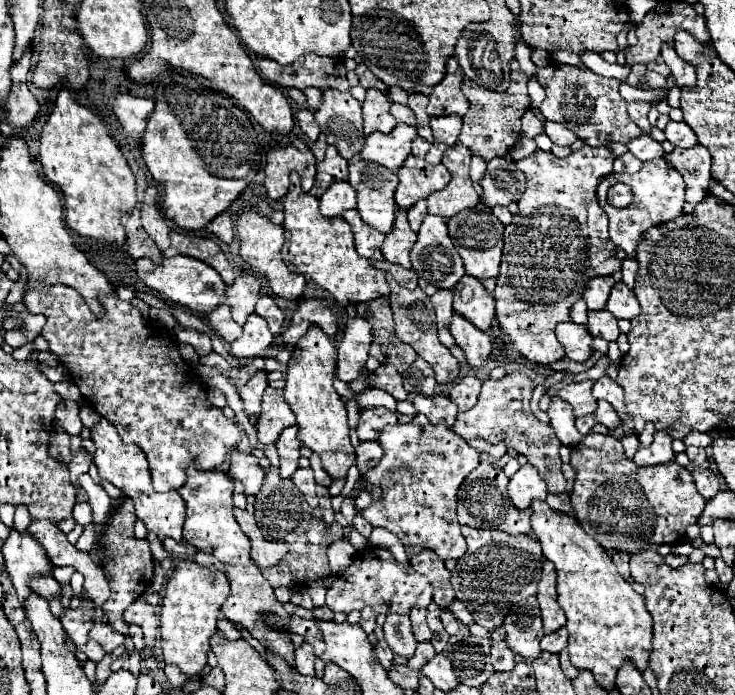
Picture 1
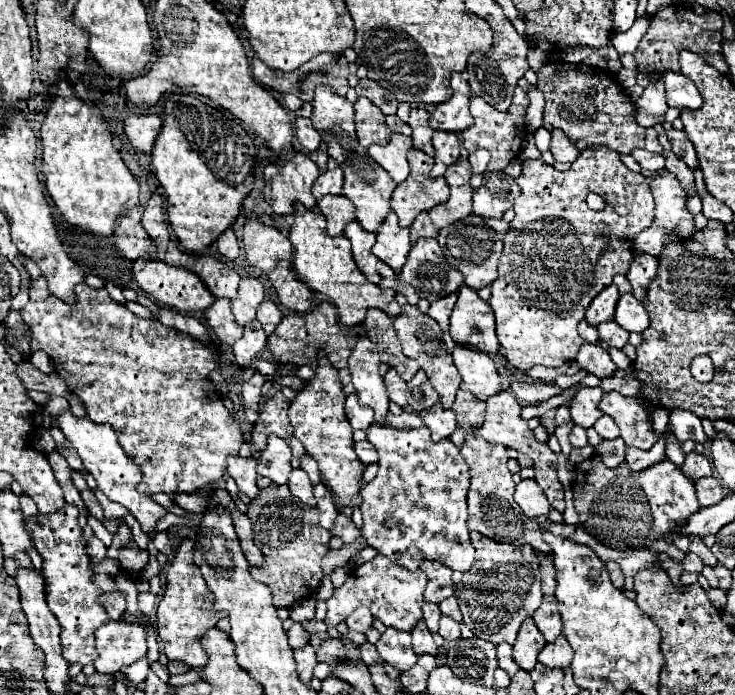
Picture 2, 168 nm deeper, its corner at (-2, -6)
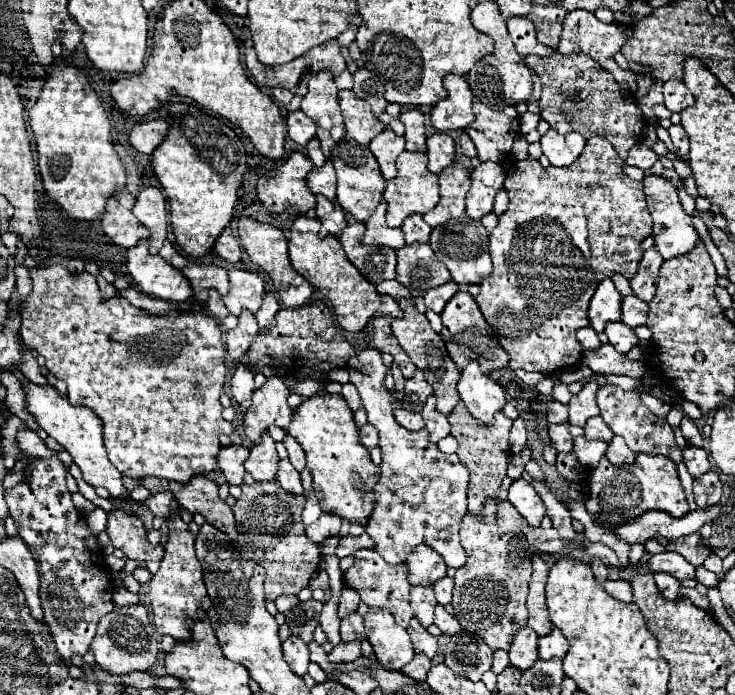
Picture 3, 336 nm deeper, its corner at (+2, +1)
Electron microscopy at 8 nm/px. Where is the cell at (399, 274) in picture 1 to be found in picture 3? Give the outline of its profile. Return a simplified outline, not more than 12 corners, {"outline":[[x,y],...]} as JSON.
{"outline":[[382,281],[378,293],[408,299],[410,291],[398,281]]}

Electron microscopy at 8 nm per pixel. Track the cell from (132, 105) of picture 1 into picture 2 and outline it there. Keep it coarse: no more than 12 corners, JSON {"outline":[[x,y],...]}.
{"outline":[[132,114],[124,122],[130,144],[150,154],[162,120]]}

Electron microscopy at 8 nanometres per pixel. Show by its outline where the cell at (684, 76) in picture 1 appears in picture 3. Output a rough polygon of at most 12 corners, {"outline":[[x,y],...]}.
{"outline":[[682,81],[664,83],[664,105],[672,113],[694,105]]}

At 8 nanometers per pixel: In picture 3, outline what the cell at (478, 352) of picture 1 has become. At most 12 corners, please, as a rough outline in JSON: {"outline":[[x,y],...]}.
{"outline":[[478,361],[460,371],[458,393],[486,425],[506,403],[504,387]]}

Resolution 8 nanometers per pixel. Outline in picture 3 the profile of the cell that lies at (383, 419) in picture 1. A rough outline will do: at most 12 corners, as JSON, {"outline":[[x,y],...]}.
{"outline":[[394,409],[396,421],[406,429],[422,429],[420,413]]}

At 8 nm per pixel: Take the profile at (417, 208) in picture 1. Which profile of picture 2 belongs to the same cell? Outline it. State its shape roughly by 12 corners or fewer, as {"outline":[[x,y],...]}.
{"outline":[[422,212],[410,226],[412,244],[418,238],[436,238],[438,230]]}

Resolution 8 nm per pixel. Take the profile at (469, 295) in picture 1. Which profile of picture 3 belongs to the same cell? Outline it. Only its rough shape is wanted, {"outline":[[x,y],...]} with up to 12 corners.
{"outline":[[468,291],[442,311],[442,339],[458,369],[508,365]]}

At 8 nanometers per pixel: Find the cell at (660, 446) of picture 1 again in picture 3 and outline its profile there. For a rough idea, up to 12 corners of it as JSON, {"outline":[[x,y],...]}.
{"outline":[[614,437],[608,447],[606,459],[614,465],[630,465],[636,453]]}

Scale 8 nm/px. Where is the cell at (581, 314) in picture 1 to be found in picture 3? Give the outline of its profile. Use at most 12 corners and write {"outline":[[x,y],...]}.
{"outline":[[592,327],[578,329],[584,349],[598,349],[600,339]]}

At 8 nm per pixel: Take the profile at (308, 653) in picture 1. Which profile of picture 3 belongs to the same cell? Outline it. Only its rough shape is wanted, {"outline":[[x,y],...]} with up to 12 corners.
{"outline":[[300,637],[282,643],[284,659],[300,677],[306,675],[310,651]]}

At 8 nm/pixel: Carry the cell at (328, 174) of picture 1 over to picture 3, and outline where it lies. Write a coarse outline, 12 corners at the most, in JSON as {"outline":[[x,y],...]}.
{"outline":[[330,159],[314,167],[306,183],[314,195],[336,201],[336,173]]}

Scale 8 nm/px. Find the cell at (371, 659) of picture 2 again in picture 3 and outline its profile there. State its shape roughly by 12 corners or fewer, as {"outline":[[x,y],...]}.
{"outline":[[360,641],[336,645],[328,659],[338,663],[360,657]]}

